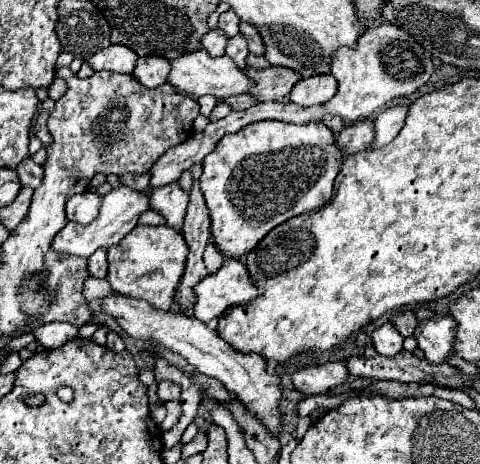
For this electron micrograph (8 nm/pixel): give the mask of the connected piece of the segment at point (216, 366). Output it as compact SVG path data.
M105 297L103 309L109 313L121 329L139 341L153 341L155 345L161 345L163 349L171 349L173 353L179 353L203 375L219 379L227 391L235 393L237 399L243 403L247 411L259 417L259 421L269 429L273 437L281 433L281 381L277 375L269 375L265 369L265 361L257 353L241 353L233 349L227 341L223 341L217 331L211 331L205 323L197 321L195 317L187 317L181 311L159 311L153 309L147 301L139 301L133 297Z

